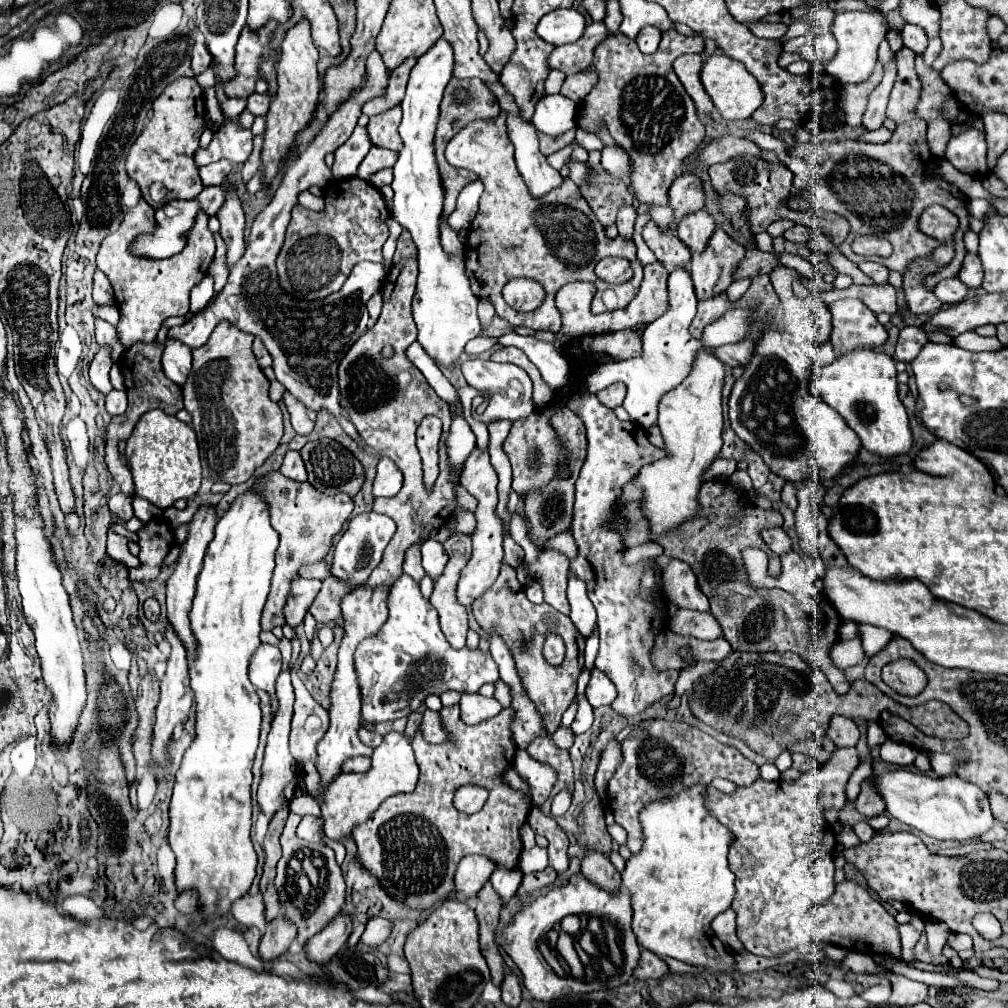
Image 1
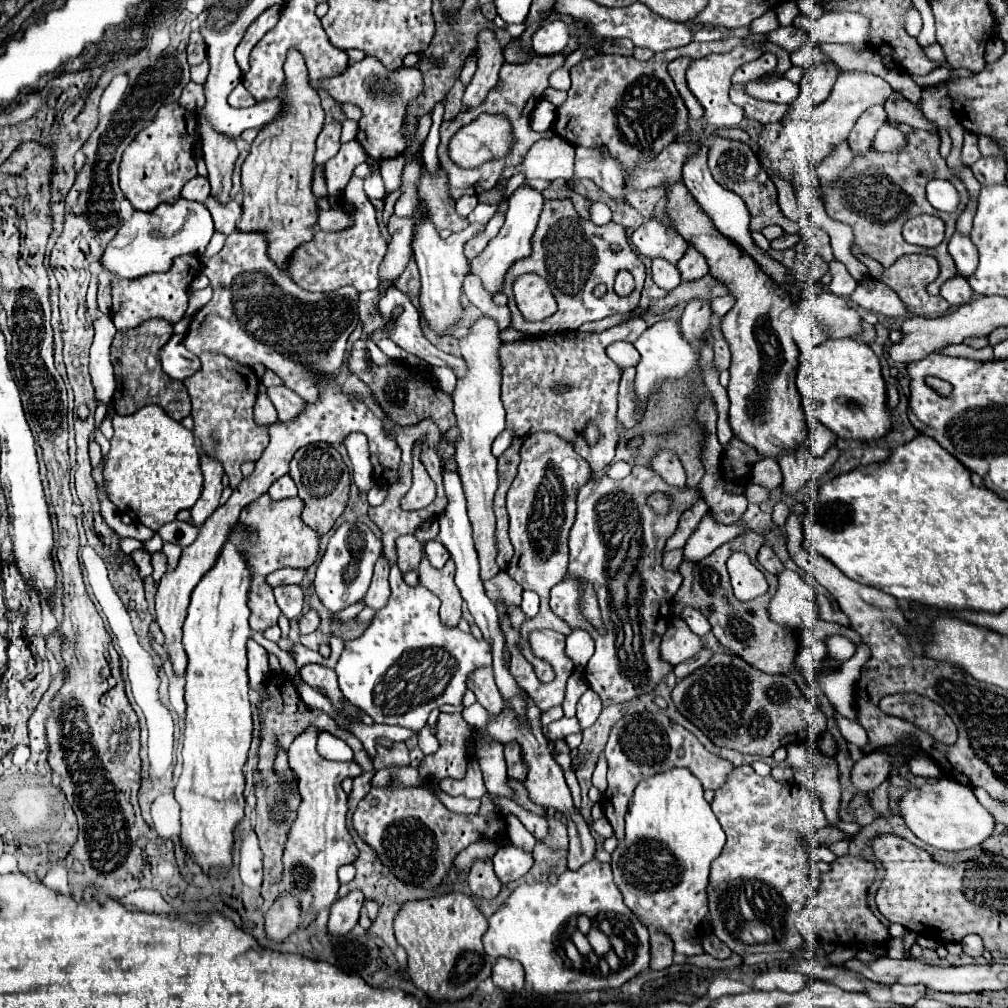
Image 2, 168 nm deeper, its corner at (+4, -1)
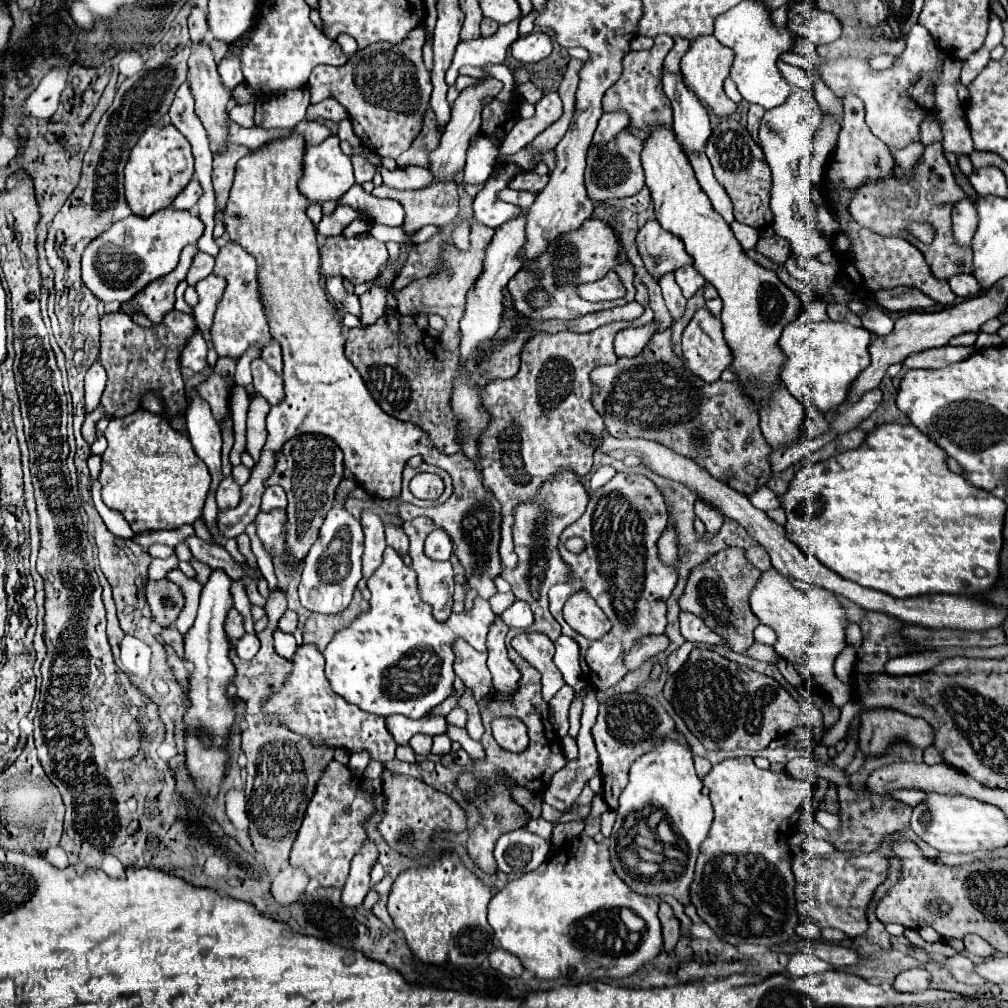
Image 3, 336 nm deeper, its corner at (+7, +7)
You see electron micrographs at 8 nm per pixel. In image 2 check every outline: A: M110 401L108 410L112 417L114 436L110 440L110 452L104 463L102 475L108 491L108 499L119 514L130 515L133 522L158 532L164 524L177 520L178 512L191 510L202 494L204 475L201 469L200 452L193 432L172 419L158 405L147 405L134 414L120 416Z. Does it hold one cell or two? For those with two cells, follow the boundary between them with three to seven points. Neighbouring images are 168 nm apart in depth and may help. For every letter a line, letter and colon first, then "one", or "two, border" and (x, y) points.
A: one

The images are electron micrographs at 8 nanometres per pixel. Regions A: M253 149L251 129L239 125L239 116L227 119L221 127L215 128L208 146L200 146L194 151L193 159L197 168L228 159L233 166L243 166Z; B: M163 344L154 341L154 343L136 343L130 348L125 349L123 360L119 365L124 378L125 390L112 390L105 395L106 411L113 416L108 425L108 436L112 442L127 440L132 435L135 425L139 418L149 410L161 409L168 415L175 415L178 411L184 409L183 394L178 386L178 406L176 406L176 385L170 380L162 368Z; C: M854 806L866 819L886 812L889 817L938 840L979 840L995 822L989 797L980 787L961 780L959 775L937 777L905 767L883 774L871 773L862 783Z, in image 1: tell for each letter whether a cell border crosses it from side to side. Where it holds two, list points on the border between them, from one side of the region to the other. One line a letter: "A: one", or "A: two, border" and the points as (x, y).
A: one
B: two, border (126, 389), (127, 406), (122, 414), (113, 417)
C: two, border (869, 779), (883, 800), (886, 811)

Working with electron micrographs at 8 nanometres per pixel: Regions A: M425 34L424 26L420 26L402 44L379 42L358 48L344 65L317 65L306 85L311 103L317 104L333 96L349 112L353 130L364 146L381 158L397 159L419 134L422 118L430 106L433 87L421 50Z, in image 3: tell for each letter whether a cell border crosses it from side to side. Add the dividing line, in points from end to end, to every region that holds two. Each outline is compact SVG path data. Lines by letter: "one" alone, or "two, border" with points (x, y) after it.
A: one

